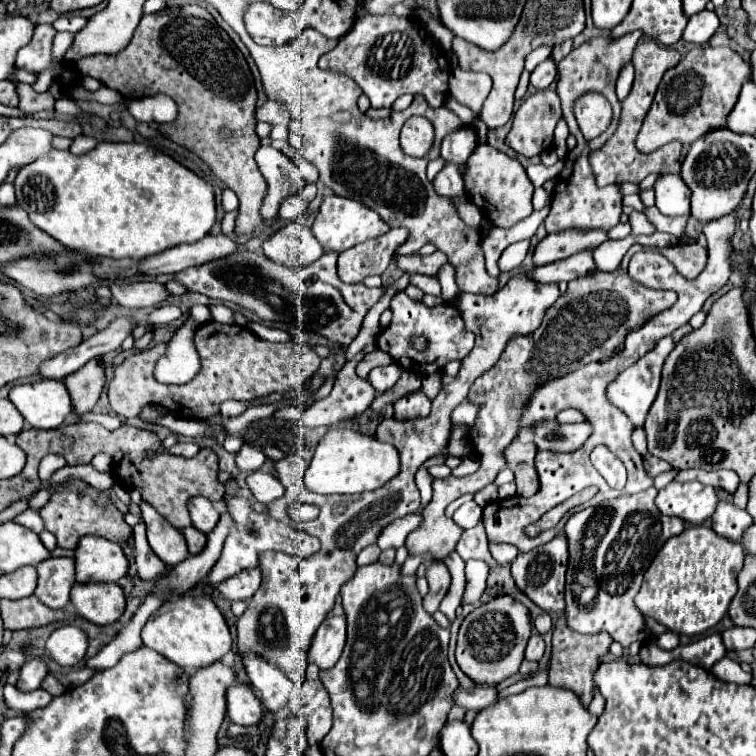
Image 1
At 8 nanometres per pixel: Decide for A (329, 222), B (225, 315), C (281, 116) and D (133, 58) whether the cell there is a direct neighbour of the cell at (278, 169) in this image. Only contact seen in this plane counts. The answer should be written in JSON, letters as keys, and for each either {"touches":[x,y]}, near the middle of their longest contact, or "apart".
{"A":"apart","B":"apart","C":"apart","D":{"touches":[265,182]}}

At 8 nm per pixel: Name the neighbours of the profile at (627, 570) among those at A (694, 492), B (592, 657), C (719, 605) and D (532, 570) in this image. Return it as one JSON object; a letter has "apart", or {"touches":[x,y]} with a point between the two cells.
{"A":{"touches":[667,514]},"B":{"touches":[586,633]},"C":{"touches":[649,565]},"D":{"touches":[566,570]}}

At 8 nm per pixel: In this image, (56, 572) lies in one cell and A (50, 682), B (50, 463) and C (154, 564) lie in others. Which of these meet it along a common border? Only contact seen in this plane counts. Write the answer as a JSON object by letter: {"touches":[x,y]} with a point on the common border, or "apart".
{"A":"apart","B":"apart","C":"apart"}

